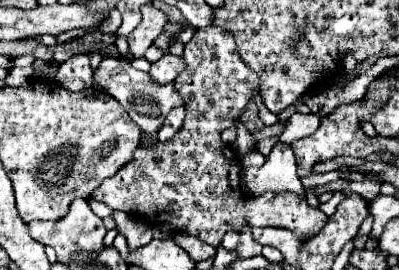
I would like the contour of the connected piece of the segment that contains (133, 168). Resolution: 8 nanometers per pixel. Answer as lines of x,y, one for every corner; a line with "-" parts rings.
213,25
205,27
205,29
197,29
193,33
193,39
185,45
183,61
185,61
185,69
175,79
175,87
185,87
185,91
183,89
177,89
177,91
181,91
181,95
187,103
187,119
185,119
181,131
165,143
155,143
151,147
139,147
135,151
133,161
129,161
125,167
121,167
121,171
117,171
117,175
105,179
101,183
101,187
97,191
93,191
91,199
103,201
109,207
121,209
129,215
139,215
139,217
147,219
151,225
169,223
169,225
173,225
175,231
195,235
213,247
221,245
227,229
235,227
239,233
242,233
245,225
249,225
251,229
285,227
285,229
291,229
299,239
303,239
307,235
317,235
323,229
323,225
327,223
327,215
323,211
313,209
305,197
293,195
289,191
265,193
259,197
250,197
249,200
241,189
241,163
239,163
235,151
225,143
213,143
213,133
221,133
223,129
231,127
233,121
239,119
241,113
245,111
245,105
253,97
253,93
259,91
259,79
245,63
241,63
233,37
225,29
213,27

